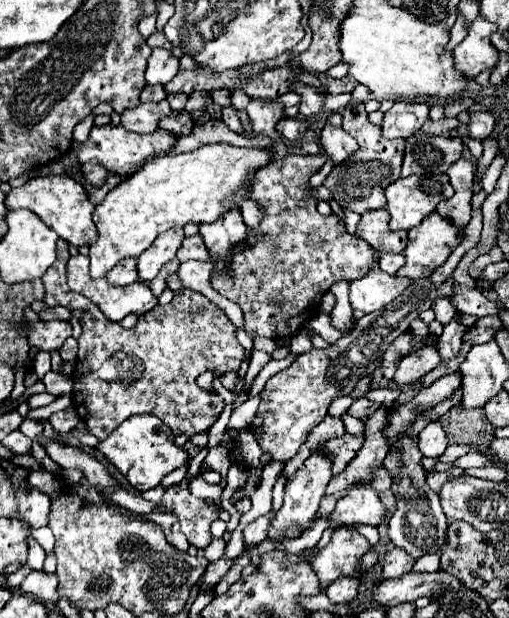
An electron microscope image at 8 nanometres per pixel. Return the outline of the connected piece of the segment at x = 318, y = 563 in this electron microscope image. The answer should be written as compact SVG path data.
M334 529L330 543L322 547L312 561L312 567L316 567L316 573L320 575L322 589L334 583L338 577L360 577L362 573L356 569L356 565L366 551L370 551L370 543L356 529Z

